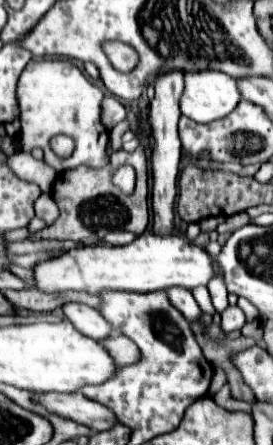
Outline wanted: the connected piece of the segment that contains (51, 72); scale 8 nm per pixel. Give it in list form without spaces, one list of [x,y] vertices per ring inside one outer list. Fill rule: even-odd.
[[[32,59],[26,69],[20,75],[18,81],[18,103],[22,109],[20,123],[22,131],[18,135],[18,143],[22,151],[32,151],[34,147],[44,149],[44,161],[54,167],[58,173],[88,165],[102,169],[106,167],[108,155],[108,131],[100,123],[100,111],[102,111],[102,99],[104,91],[88,81],[88,77],[70,61],[70,59]],[[54,135],[68,135],[74,139],[76,147],[74,153],[66,159],[58,157],[52,147],[50,139]]]

